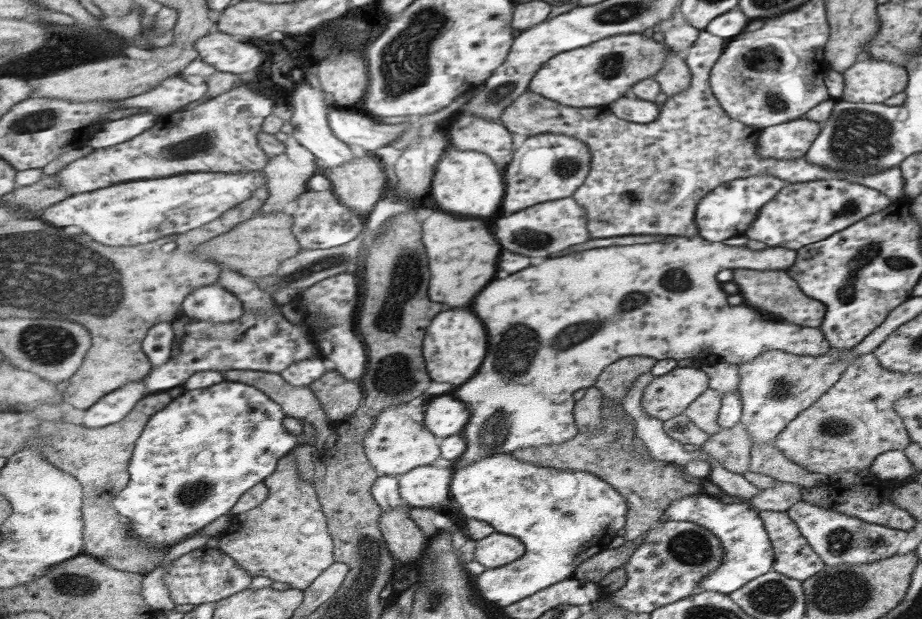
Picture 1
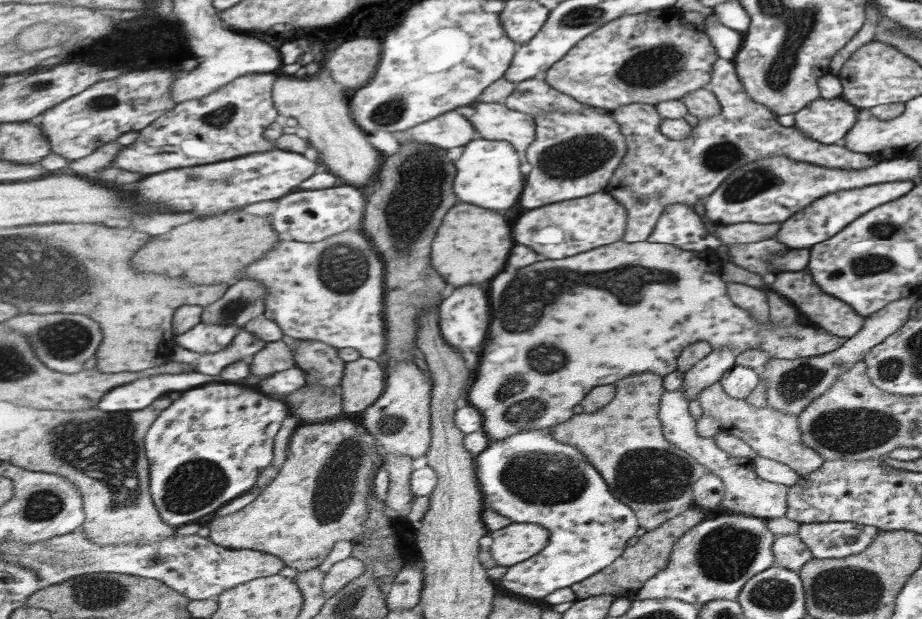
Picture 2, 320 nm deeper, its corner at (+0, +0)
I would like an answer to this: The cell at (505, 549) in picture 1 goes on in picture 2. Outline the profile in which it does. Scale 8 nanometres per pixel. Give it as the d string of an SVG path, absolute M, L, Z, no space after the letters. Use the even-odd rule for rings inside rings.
M514 522L492 531L491 552L499 566L515 566L542 552L552 538L551 532L537 523Z

